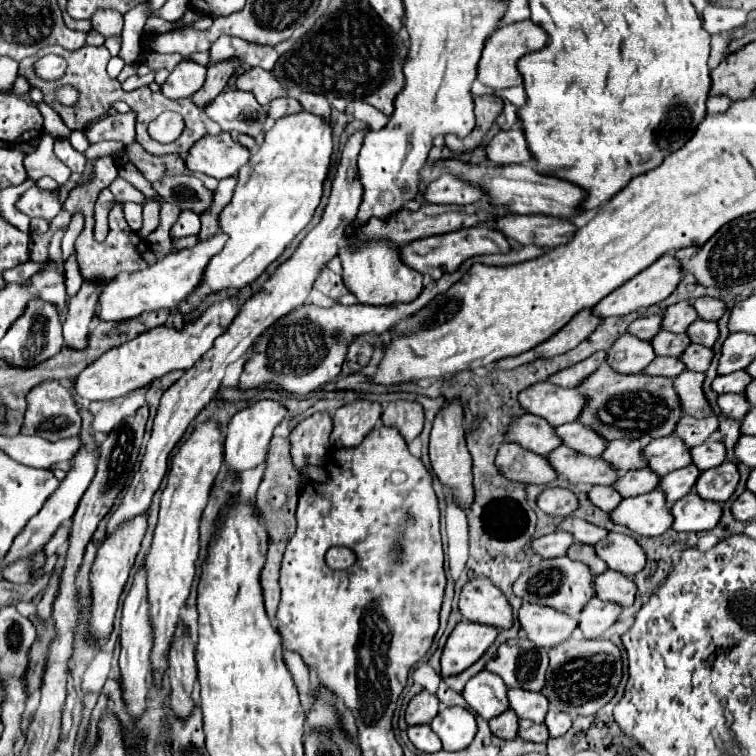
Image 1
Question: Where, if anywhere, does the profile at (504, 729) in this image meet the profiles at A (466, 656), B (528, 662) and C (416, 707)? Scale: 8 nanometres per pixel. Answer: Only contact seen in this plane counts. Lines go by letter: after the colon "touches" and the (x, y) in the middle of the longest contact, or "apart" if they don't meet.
A: apart
B: apart
C: apart

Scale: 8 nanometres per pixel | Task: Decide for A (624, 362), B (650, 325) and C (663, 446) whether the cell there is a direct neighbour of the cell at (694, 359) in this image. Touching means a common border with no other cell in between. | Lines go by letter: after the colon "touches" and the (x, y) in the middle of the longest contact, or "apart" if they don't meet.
A: apart
B: apart
C: apart

